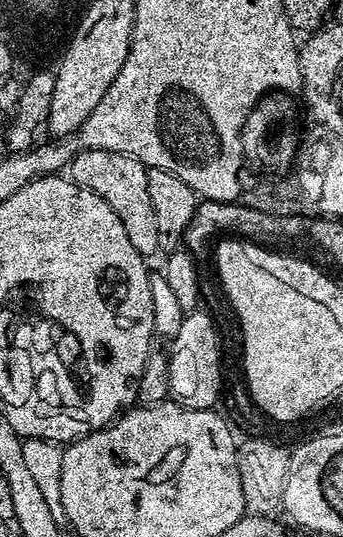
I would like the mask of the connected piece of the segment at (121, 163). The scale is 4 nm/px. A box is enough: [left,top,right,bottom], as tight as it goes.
[68,149,160,259]

